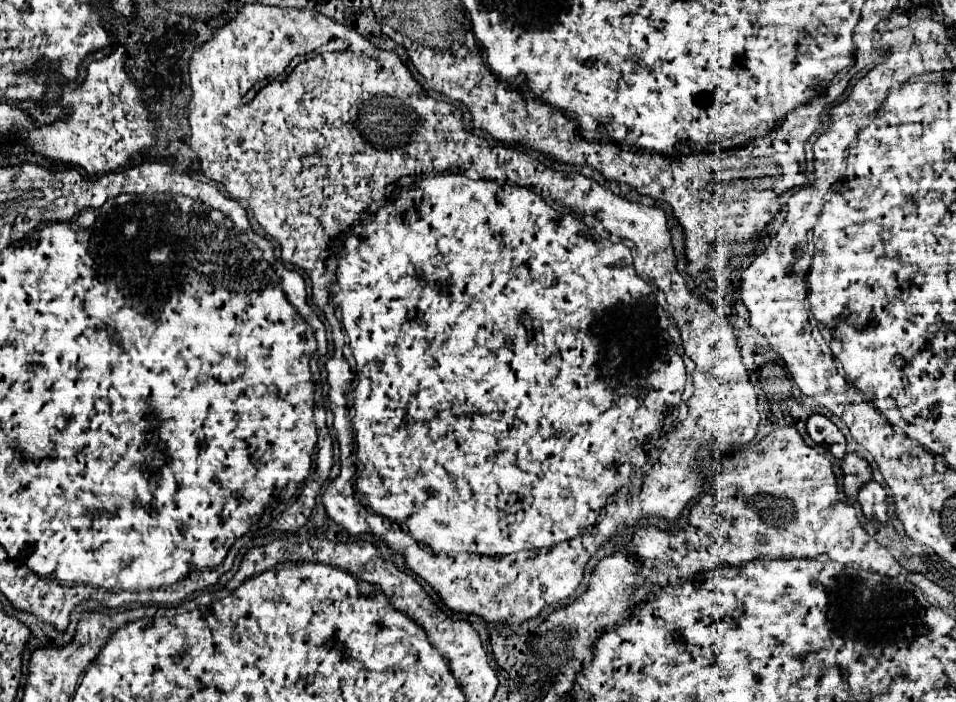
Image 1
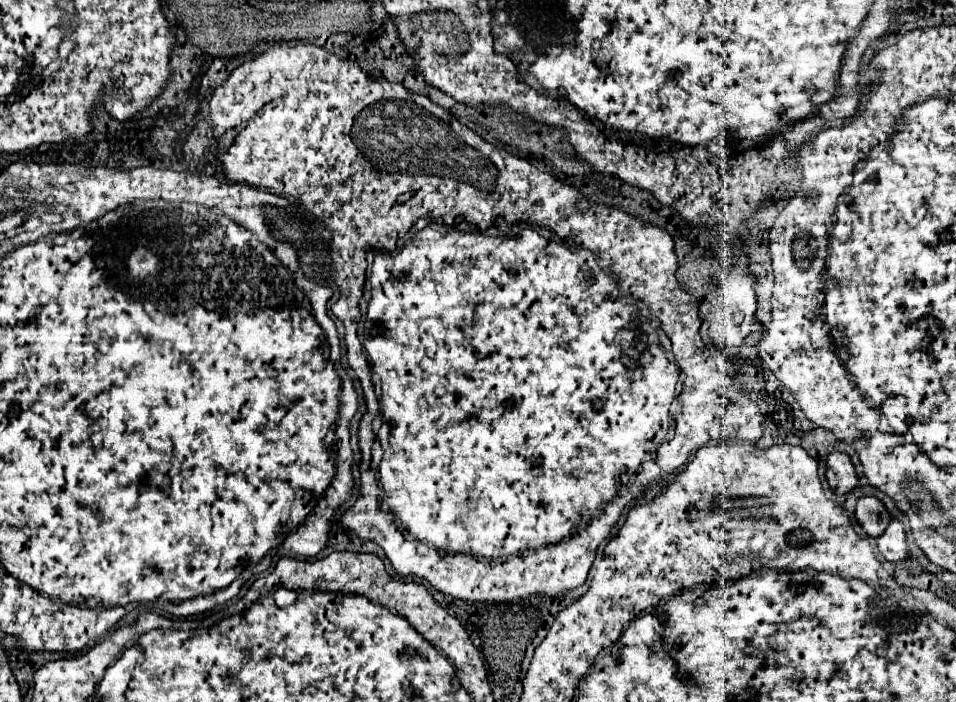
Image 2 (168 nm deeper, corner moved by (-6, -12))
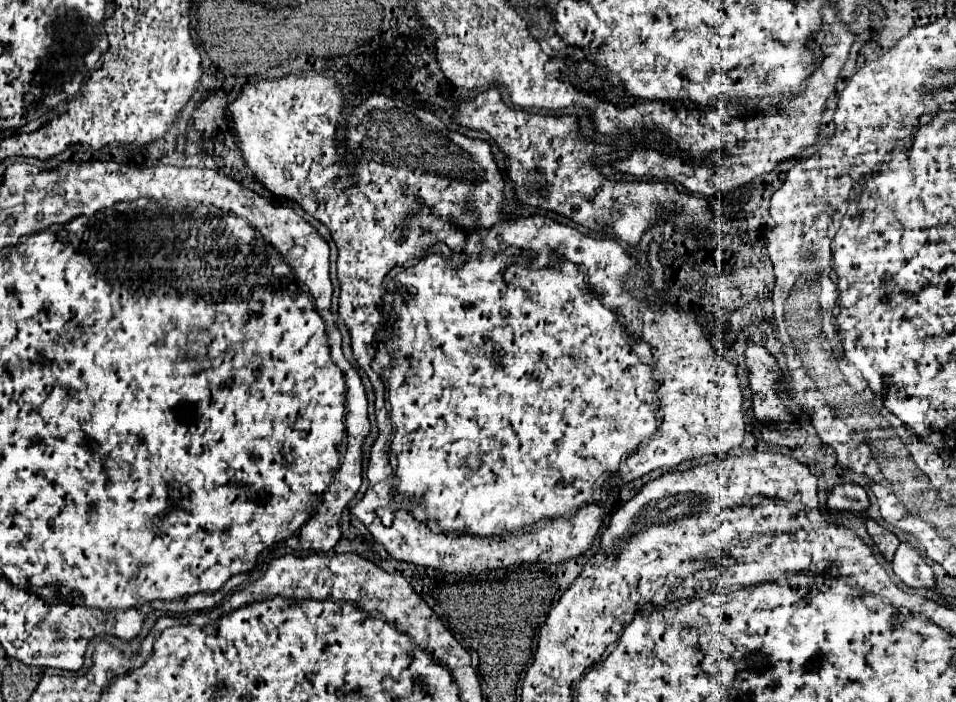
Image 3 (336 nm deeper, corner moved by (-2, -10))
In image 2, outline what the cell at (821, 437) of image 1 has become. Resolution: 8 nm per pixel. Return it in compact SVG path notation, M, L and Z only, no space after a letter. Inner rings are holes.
M831 451L827 455L827 467L827 479L835 493L849 493L853 487L857 487L855 467L845 451Z

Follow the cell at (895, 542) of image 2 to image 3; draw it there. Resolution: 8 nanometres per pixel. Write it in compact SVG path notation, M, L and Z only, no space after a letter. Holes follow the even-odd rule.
M901 543L893 557L893 573L909 587L925 587L935 589L935 575L933 569L925 563L925 559L919 555L917 549L913 549L909 543Z

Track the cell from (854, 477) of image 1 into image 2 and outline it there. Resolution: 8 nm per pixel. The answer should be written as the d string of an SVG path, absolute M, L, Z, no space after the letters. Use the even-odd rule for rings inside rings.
M863 495L857 501L855 517L857 517L857 521L861 523L861 527L865 529L867 535L877 537L887 527L891 515L889 515L885 505L875 495Z

